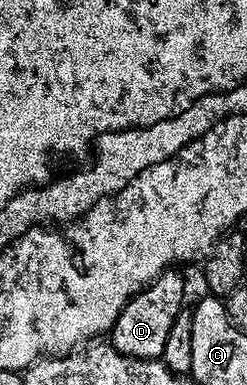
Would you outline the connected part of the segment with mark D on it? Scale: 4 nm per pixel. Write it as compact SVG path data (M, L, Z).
M181 270L161 271L142 291L132 296L128 305L124 305L108 332L108 342L120 353L141 359L162 358L164 341L168 341L168 329L172 329L172 321L176 321L184 309L185 303L182 302L186 299L186 279L178 271Z

